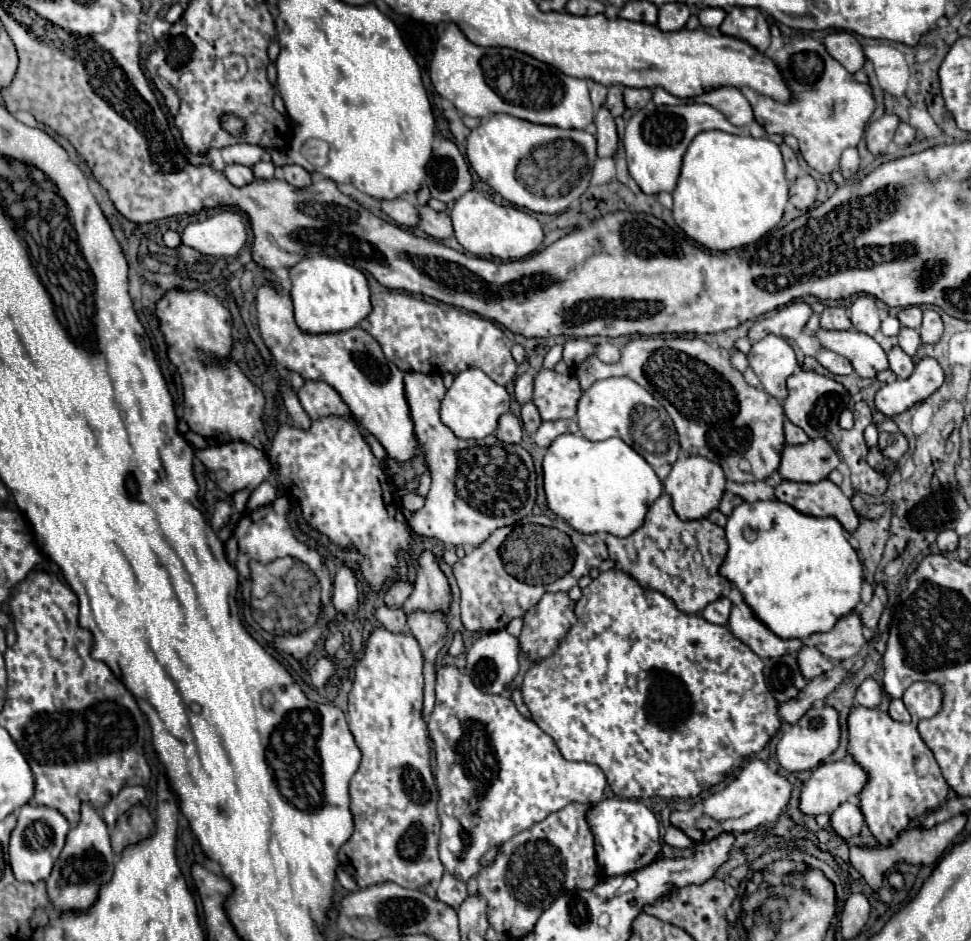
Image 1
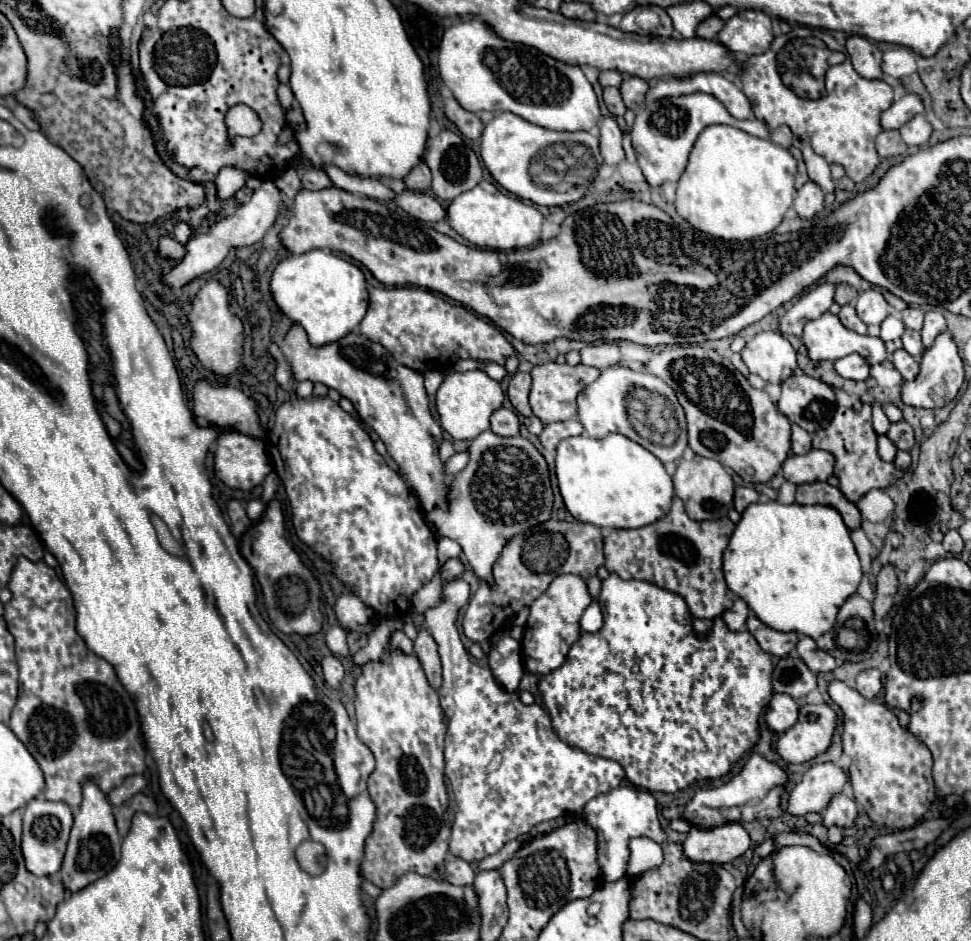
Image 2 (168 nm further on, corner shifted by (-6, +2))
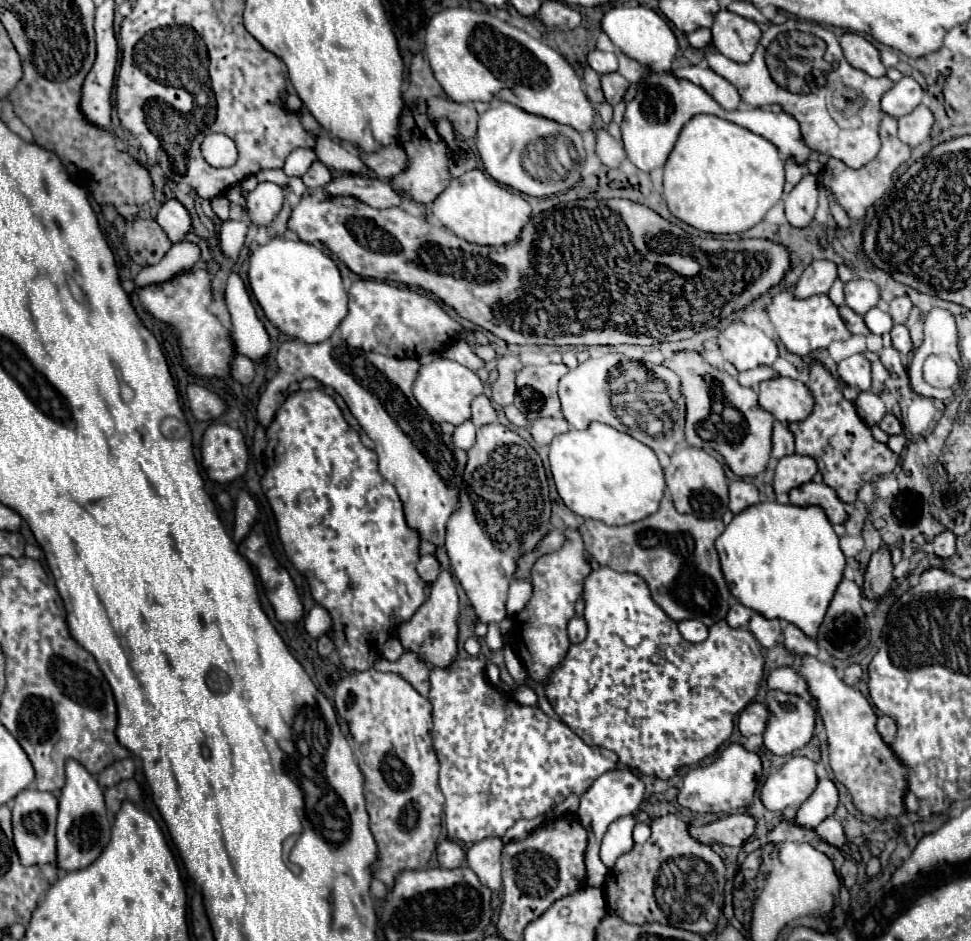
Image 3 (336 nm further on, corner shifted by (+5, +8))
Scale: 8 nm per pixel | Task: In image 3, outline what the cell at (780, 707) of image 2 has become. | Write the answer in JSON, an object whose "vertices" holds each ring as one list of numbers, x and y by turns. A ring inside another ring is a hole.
{"vertices":[[751,703,739,715,739,731,745,737,763,733,767,721,769,721,769,709,765,709,765,703]]}

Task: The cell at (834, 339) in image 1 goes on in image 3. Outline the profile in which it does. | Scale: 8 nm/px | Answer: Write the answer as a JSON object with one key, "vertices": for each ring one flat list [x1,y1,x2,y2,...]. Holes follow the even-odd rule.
{"vertices":[[783,291,773,299,767,313,777,329,781,343,787,347,789,353,795,355,809,355,815,349,827,349,833,341,851,339,851,333,845,327,843,319,839,317,837,307,831,303,827,295,813,295,805,301,799,301,793,297,791,291]]}

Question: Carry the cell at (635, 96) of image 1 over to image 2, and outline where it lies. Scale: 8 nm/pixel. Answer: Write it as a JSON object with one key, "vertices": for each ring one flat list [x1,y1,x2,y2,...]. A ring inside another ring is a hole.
{"vertices":[[624,77,622,85,620,85,620,93,622,93,622,101,628,109,636,111,642,103,644,103,644,97,646,97,646,91,648,91,648,83,640,77]]}

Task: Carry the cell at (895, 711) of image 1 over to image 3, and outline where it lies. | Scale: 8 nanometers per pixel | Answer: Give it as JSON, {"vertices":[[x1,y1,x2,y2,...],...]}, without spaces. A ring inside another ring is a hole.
{"vertices":[[879,715,877,719,877,731,881,733,881,737,891,745,895,741,895,733,897,733,897,725,889,715]]}

